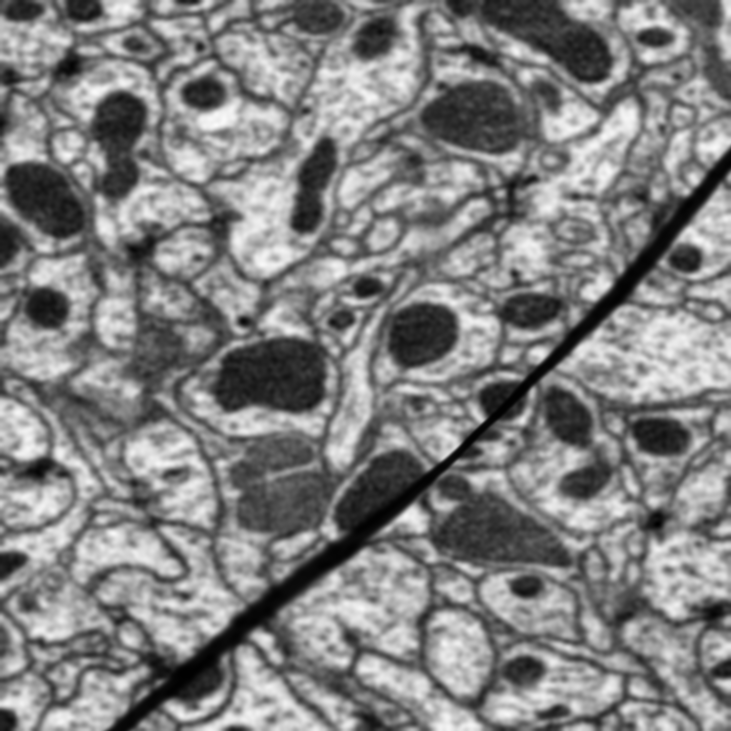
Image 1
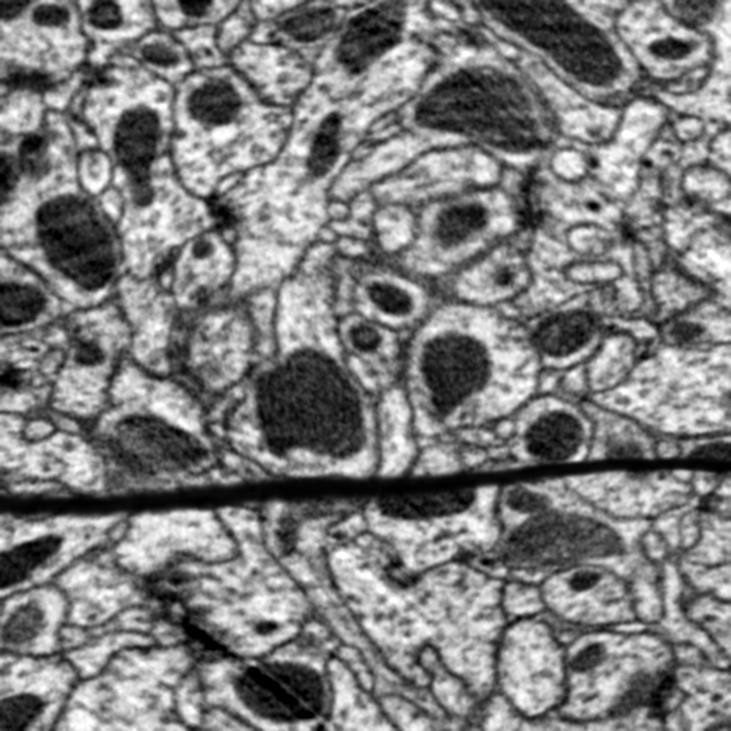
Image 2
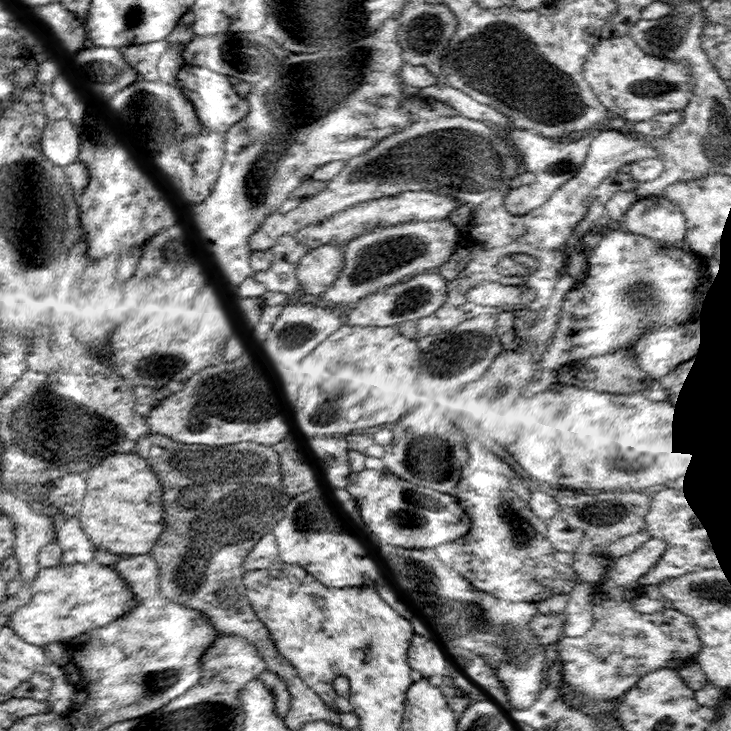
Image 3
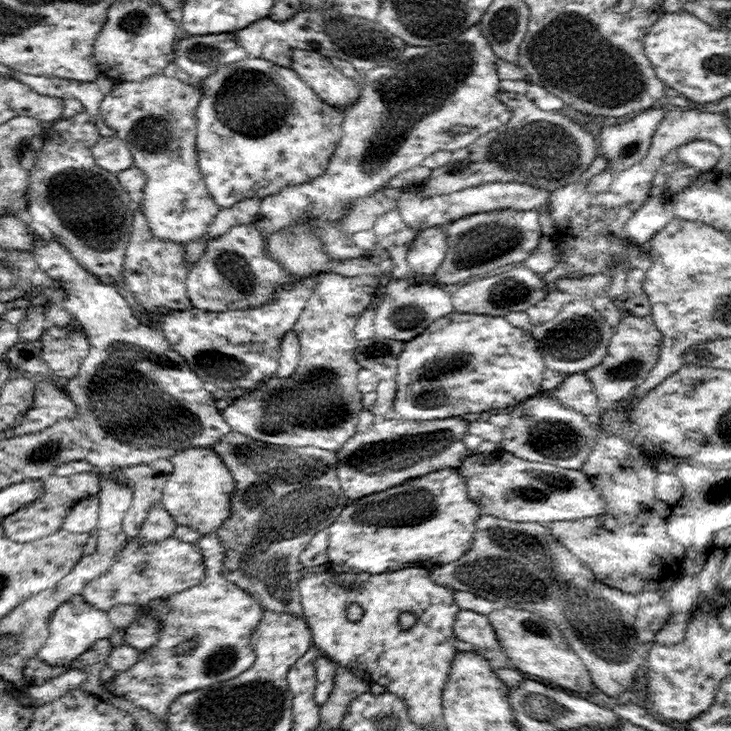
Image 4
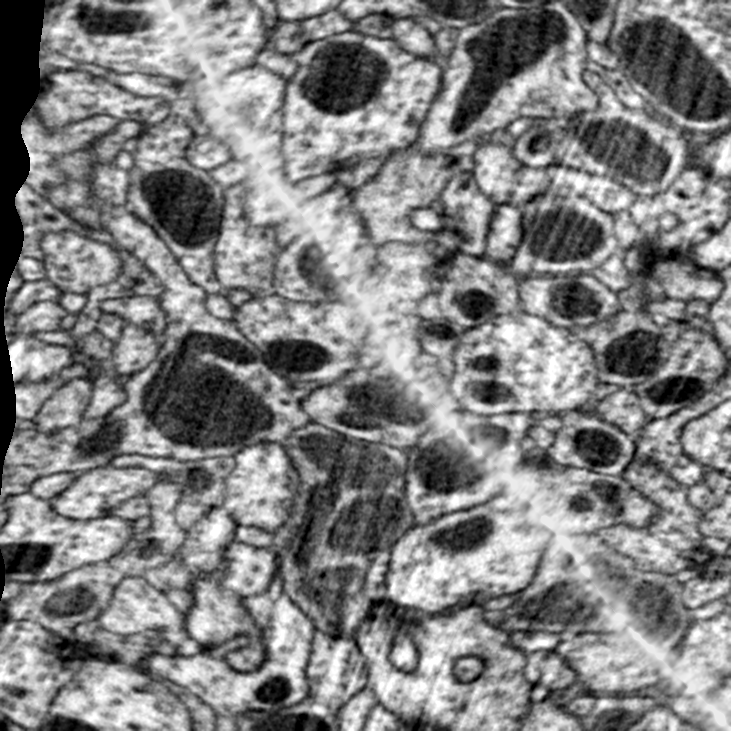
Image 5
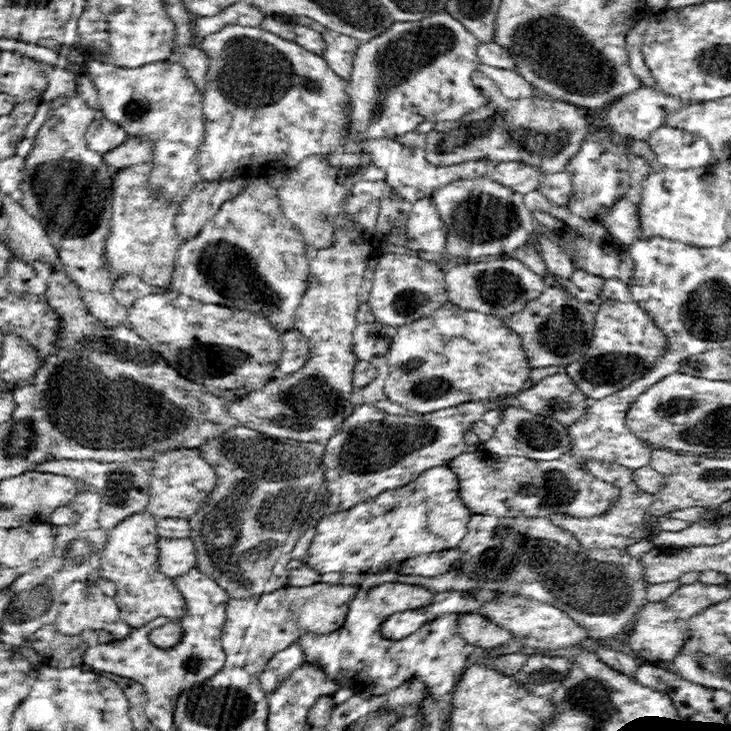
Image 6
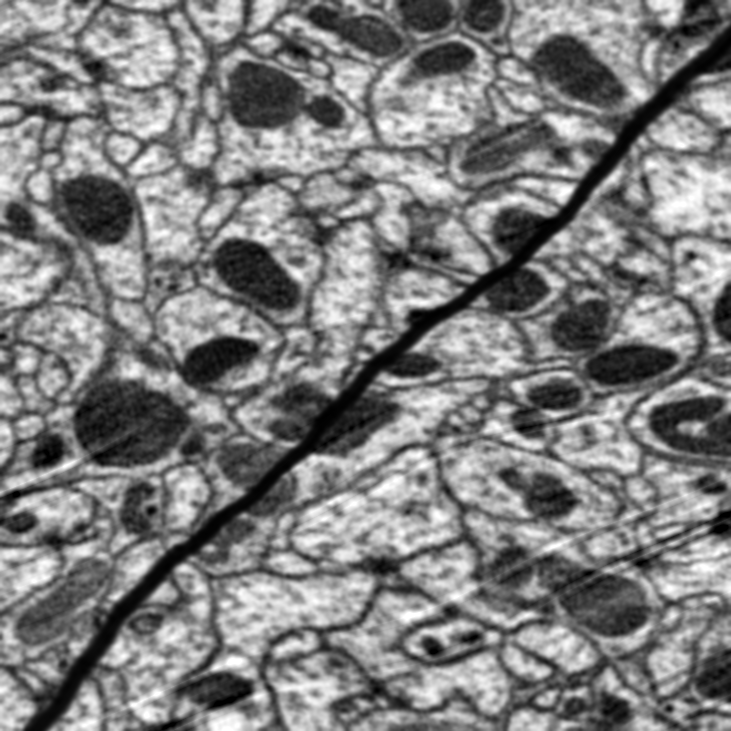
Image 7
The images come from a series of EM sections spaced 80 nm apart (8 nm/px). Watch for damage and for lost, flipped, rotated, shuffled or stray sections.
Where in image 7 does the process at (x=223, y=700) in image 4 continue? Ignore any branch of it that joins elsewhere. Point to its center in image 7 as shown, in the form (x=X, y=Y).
(x=229, y=699)

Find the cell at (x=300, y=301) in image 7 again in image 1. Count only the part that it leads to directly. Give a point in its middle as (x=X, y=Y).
(x=182, y=255)

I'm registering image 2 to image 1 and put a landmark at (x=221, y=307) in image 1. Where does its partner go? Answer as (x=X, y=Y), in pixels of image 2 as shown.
(x=236, y=317)

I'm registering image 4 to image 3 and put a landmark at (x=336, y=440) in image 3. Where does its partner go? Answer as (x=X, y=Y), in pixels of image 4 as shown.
(x=445, y=423)

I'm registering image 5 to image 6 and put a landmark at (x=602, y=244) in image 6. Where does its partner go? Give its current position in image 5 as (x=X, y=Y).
(x=691, y=268)

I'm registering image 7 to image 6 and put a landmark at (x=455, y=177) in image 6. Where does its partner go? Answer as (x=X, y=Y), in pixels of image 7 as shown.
(x=487, y=199)

